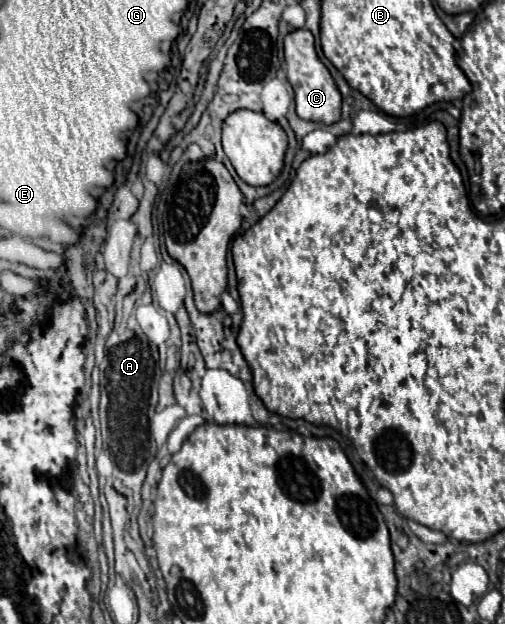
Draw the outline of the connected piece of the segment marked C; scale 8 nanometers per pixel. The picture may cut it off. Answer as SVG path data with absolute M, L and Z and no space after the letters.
M294 29L284 37L284 59L288 65L288 81L294 87L296 93L296 113L304 121L314 123L336 123L340 119L340 105L342 97L340 91L330 75L330 71L324 67L324 63L316 55L314 37L308 29Z

